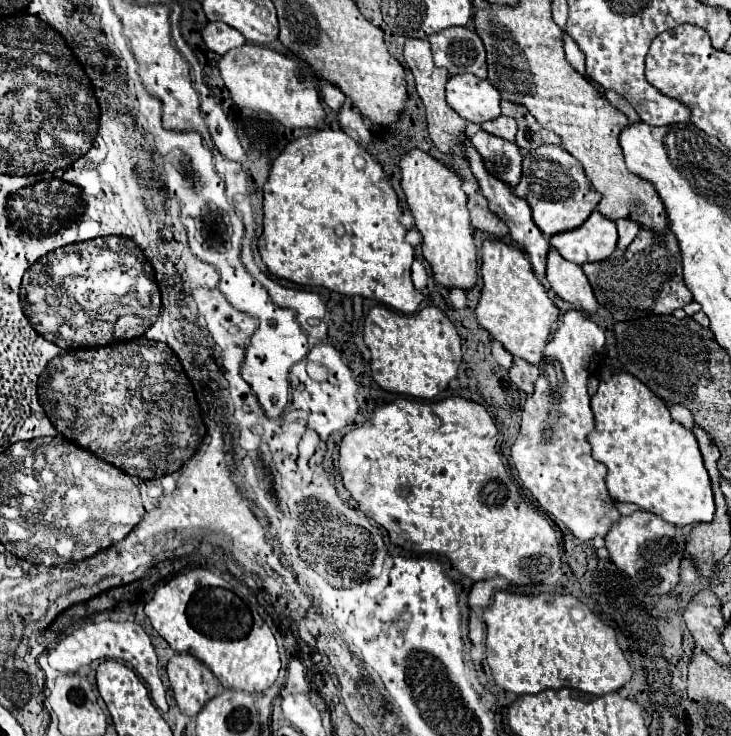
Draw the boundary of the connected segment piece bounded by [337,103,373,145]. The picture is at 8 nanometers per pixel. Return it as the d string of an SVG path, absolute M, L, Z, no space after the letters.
M345 103L345 105L339 109L337 119L339 119L339 123L341 123L341 127L343 127L345 131L355 131L355 133L359 135L359 139L361 139L363 145L373 139L369 127L367 127L367 123L363 121L363 117L361 117L349 103Z

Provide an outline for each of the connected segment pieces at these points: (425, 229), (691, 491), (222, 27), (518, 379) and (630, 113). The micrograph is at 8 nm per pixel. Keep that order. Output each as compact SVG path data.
M421 149L407 151L401 161L401 187L407 195L415 225L423 235L423 257L429 261L437 283L445 287L469 289L477 283L477 247L473 241L473 227L467 209L467 195L461 185L463 179L445 163Z
M607 363L599 371L599 391L591 397L591 405L597 423L597 433L589 435L589 443L593 447L593 459L605 463L609 469L605 483L613 501L635 503L641 509L651 511L679 527L713 519L713 491L697 439L679 421L671 419L667 405L645 383L641 383L623 369L613 371L613 367Z
M221 21L207 23L207 27L203 29L203 41L211 51L215 51L219 55L225 55L227 51L245 43L245 39L239 31L235 31L233 27L229 27L227 23L221 23Z
M515 357L513 365L507 371L507 375L519 389L523 389L525 393L531 393L533 391L533 383L535 383L535 379L539 375L539 369L537 369L537 365Z
M607 91L605 92L605 97L612 105L626 115L630 123L636 123L641 120L633 107L619 94L613 91Z

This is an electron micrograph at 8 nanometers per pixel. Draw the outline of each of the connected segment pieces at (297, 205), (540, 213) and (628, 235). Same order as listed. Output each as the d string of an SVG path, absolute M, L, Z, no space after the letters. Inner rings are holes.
M321 129L307 137L293 139L273 161L267 183L263 185L263 235L259 255L267 269L281 279L305 287L327 287L343 295L375 299L403 315L413 315L425 299L413 287L411 263L413 247L405 241L407 229L399 223L401 209L395 189L383 167L363 145L343 131Z
M541 145L523 157L523 175L513 193L531 205L533 221L545 235L579 227L601 201L601 193L593 191L581 163L557 145Z
M619 219L619 221L617 221L617 231L619 231L617 247L619 247L619 249L627 249L627 245L635 239L635 235L637 235L639 229L641 229L641 227L639 227L637 223L633 223L633 221L629 221L629 219Z

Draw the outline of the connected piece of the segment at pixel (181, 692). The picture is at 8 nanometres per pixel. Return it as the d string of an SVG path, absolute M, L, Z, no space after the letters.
M175 653L167 663L167 675L181 713L189 717L195 717L219 691L219 681L211 669L189 653Z

